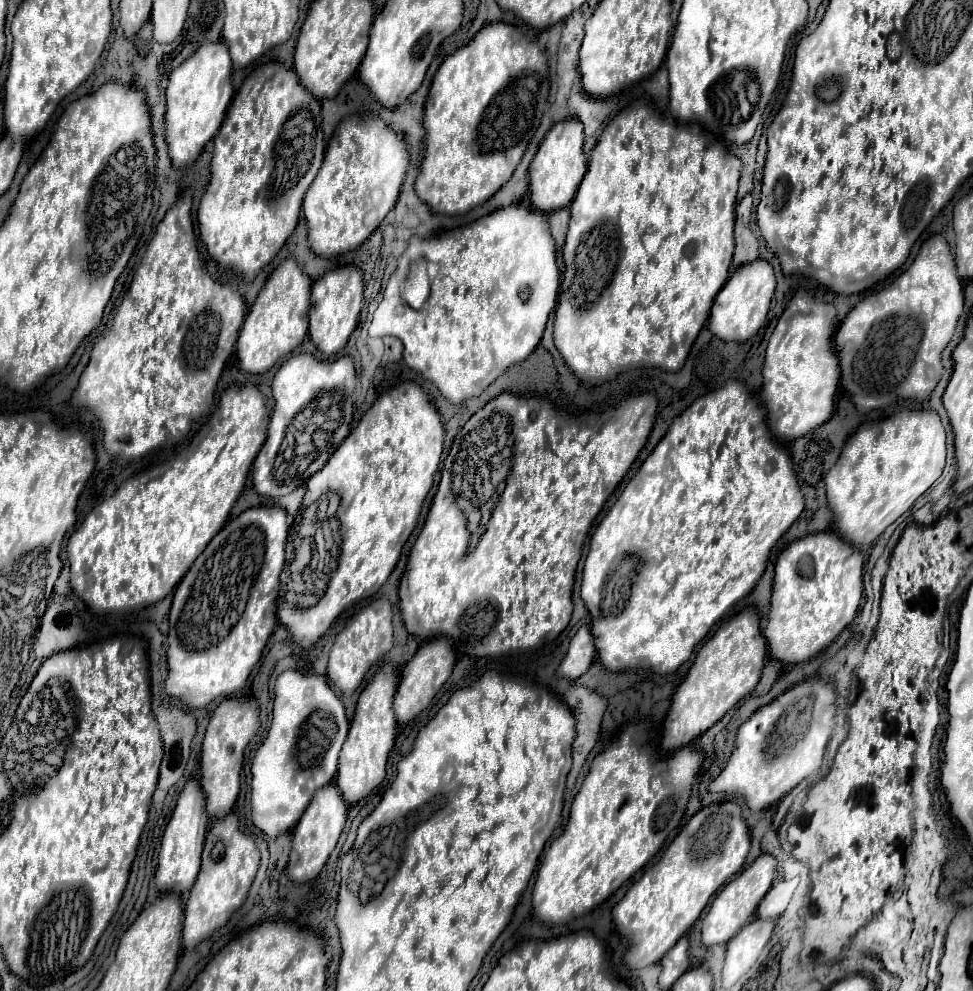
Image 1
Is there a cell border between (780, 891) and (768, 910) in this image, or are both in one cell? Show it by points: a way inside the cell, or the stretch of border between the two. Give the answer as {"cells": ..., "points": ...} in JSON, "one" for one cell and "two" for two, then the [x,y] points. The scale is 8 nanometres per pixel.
{"cells":"one","points":[[777,901]]}

